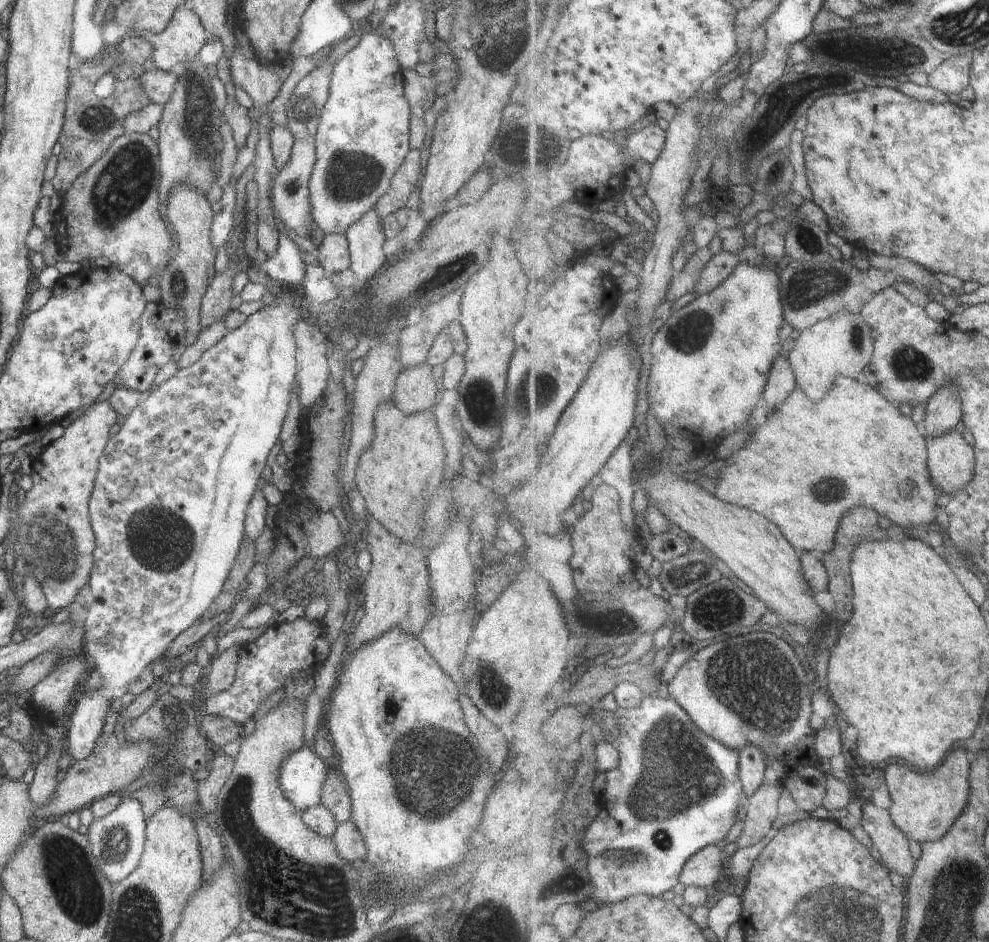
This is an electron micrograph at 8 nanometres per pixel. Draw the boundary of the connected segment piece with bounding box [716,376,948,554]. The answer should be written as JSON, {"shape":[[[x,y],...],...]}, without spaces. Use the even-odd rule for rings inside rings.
{"shape":[[[842,376],[842,380],[838,380],[838,384],[834,386],[834,392],[830,392],[830,396],[818,404],[812,402],[804,392],[800,392],[800,390],[794,392],[794,396],[790,396],[790,400],[782,408],[776,410],[776,416],[770,416],[768,424],[758,428],[754,440],[740,454],[736,454],[736,458],[732,462],[728,462],[728,466],[724,466],[724,463],[721,464],[721,468],[722,472],[720,472],[718,484],[716,484],[716,496],[726,503],[754,510],[773,521],[801,553],[806,551],[812,553],[817,550],[822,554],[831,554],[836,547],[837,535],[846,516],[849,516],[854,508],[860,508],[860,506],[868,506],[870,509],[878,510],[882,516],[891,519],[894,525],[905,530],[907,536],[916,537],[916,532],[924,530],[926,526],[930,526],[938,518],[938,508],[941,508],[942,499],[948,497],[941,486],[933,480],[923,426],[916,424],[912,418],[904,416],[902,410],[896,404],[892,404],[890,400],[886,400],[886,396],[882,396],[882,392],[878,392],[874,386],[862,384],[858,380],[854,382],[852,378],[846,378],[846,376]]]}

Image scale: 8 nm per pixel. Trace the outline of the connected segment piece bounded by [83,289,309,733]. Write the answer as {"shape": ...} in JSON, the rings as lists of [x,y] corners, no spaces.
{"shape":[[[289,289],[287,293],[276,297],[272,305],[264,306],[252,316],[248,316],[242,326],[228,332],[227,336],[208,348],[195,364],[179,369],[164,384],[142,392],[138,405],[128,417],[121,419],[120,432],[116,436],[110,436],[100,456],[93,492],[89,499],[89,516],[95,535],[93,566],[89,573],[90,583],[88,585],[93,597],[93,604],[84,620],[83,653],[92,657],[96,665],[94,669],[102,677],[99,692],[106,698],[109,705],[104,733],[114,729],[119,730],[121,715],[126,710],[126,706],[122,706],[121,701],[127,694],[127,689],[139,680],[146,667],[163,660],[165,652],[172,646],[175,639],[182,632],[190,629],[212,607],[225,586],[236,556],[239,554],[240,546],[245,540],[246,508],[257,492],[257,485],[261,482],[260,475],[266,466],[270,448],[278,440],[282,422],[290,407],[292,390],[296,387],[295,377],[298,369],[295,355],[297,349],[291,329],[297,321],[305,316],[308,306],[301,291]]]}

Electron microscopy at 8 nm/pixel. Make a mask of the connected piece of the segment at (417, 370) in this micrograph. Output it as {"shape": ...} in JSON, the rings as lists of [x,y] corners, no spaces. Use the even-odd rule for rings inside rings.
{"shape":[[[429,365],[402,370],[397,377],[392,403],[408,416],[430,411],[439,399],[440,394],[436,396],[438,384]]]}

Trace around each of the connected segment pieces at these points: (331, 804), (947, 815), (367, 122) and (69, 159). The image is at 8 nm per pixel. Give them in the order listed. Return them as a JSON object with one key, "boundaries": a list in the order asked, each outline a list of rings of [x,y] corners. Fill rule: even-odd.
{"boundaries":[[[[334,773],[327,775],[323,785],[322,803],[333,816],[337,823],[346,823],[352,817],[352,800],[349,790],[346,790],[344,782]]],[[[956,750],[952,752],[946,760],[943,761],[936,770],[932,772],[918,772],[900,764],[890,764],[886,769],[886,782],[893,799],[893,806],[889,809],[894,823],[910,837],[916,840],[923,847],[926,843],[935,843],[944,839],[950,830],[954,827],[959,819],[965,814],[969,808],[969,803],[972,796],[971,785],[971,768],[970,760],[966,750]]],[[[380,30],[362,33],[359,44],[335,62],[330,74],[329,98],[319,114],[315,162],[308,184],[313,222],[323,236],[344,235],[350,226],[375,208],[390,189],[392,178],[404,163],[409,148],[411,111],[404,95],[403,70],[395,51]]],[[[78,50],[71,65],[70,84],[67,100],[65,101],[64,125],[58,142],[62,145],[62,152],[58,156],[56,176],[51,180],[57,192],[66,192],[76,181],[78,175],[91,168],[108,151],[110,144],[126,134],[123,127],[124,120],[133,113],[143,110],[151,104],[143,86],[138,84],[138,78],[128,82],[116,76],[115,90],[108,99],[100,99],[94,93],[96,78],[88,76],[88,65],[99,65],[101,61],[94,56],[91,50]],[[76,155],[80,160],[76,163]]]]}

